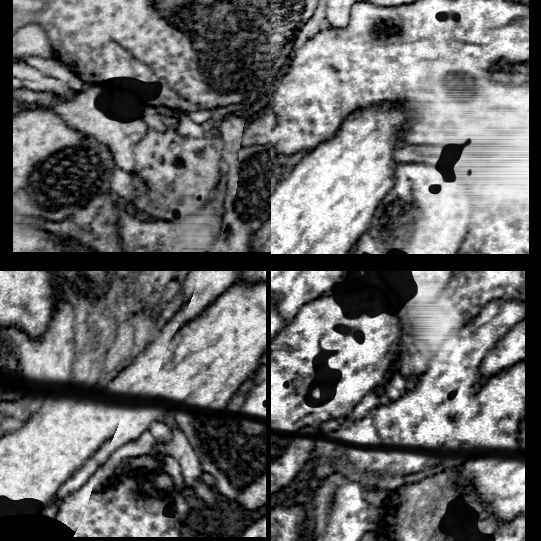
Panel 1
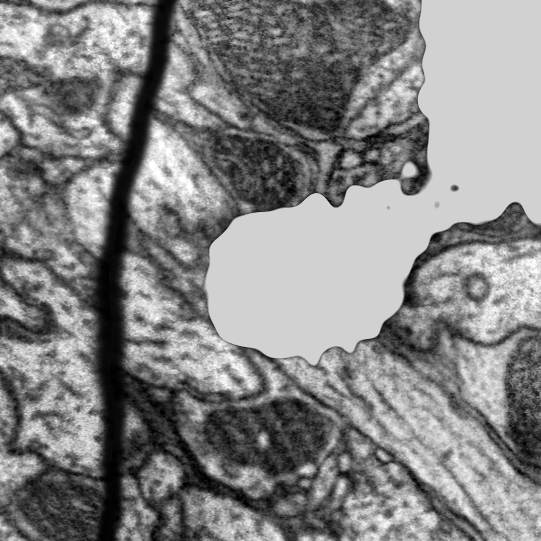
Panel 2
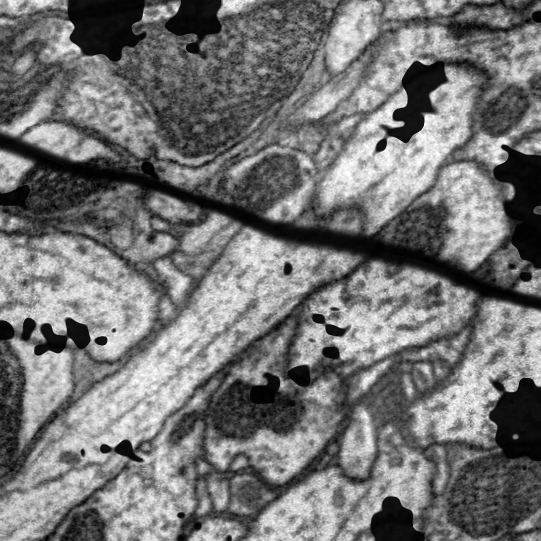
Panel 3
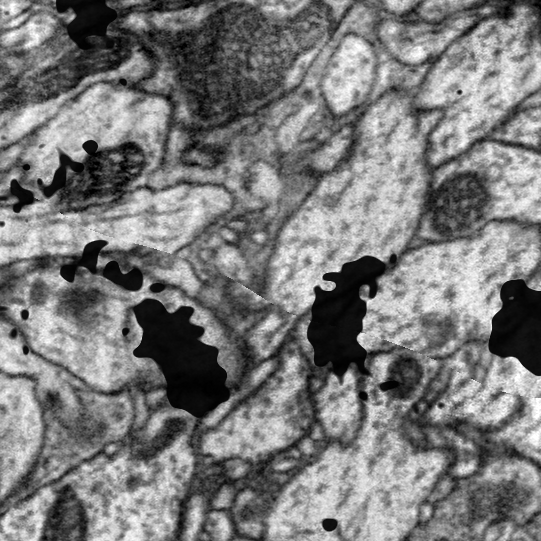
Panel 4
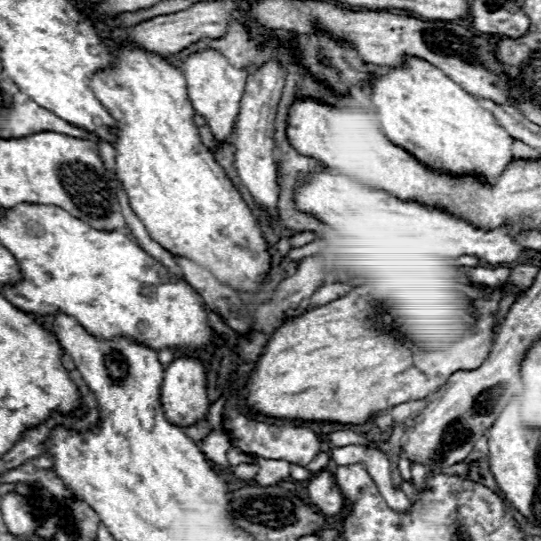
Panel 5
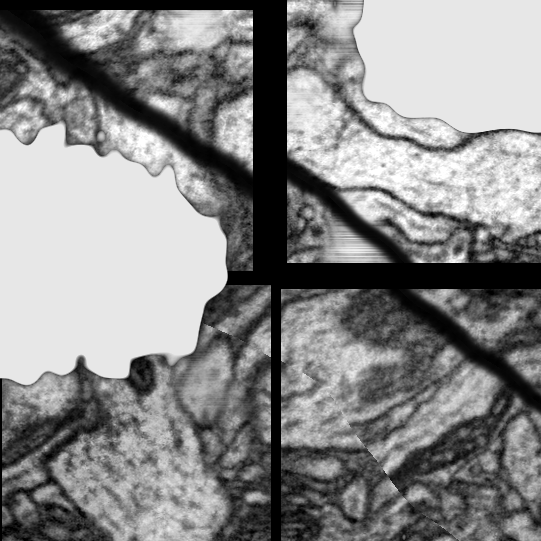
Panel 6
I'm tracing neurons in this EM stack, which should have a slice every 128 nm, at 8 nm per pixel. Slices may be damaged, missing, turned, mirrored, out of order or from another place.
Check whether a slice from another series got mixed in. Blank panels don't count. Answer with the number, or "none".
none

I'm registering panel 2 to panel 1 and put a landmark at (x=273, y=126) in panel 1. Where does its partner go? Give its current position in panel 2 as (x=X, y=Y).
(x=225, y=119)

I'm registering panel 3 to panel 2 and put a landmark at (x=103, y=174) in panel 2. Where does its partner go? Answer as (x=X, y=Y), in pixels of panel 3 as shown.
(x=458, y=188)

